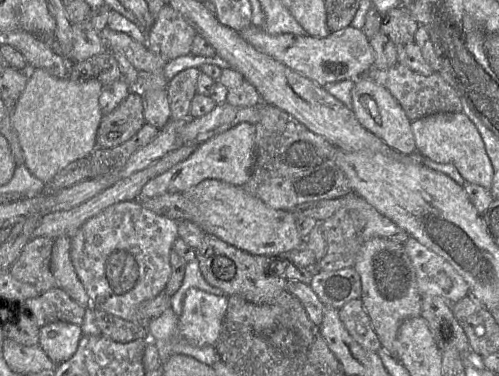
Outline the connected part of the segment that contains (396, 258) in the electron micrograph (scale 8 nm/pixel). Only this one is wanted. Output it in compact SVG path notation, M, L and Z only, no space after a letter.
M374 237L363 243L354 264L361 278L361 301L370 317L382 347L397 359L397 334L402 323L411 317L421 316L421 293L416 276L403 244L383 237Z

